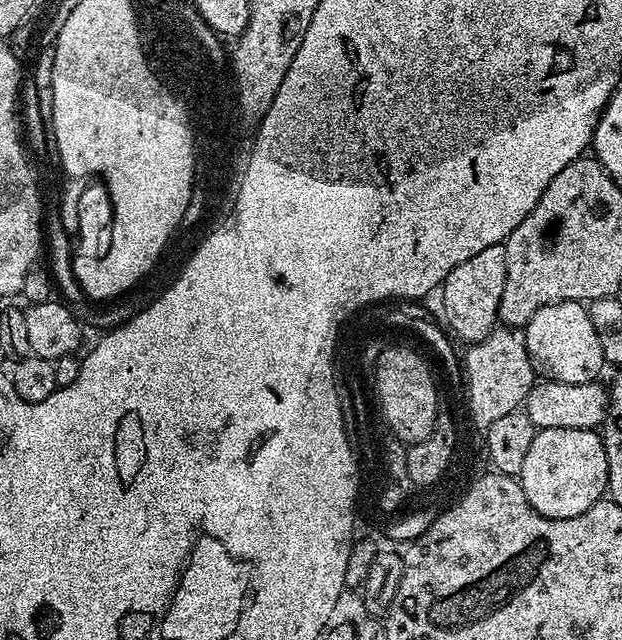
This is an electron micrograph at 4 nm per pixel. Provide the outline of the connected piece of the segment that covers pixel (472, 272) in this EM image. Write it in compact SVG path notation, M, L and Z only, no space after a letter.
M502 244L488 246L488 250L480 250L480 254L472 254L468 262L460 262L452 274L442 283L440 295L446 303L446 316L454 327L454 332L470 346L482 341L499 323L498 311L500 298L504 294L506 281L506 250Z

